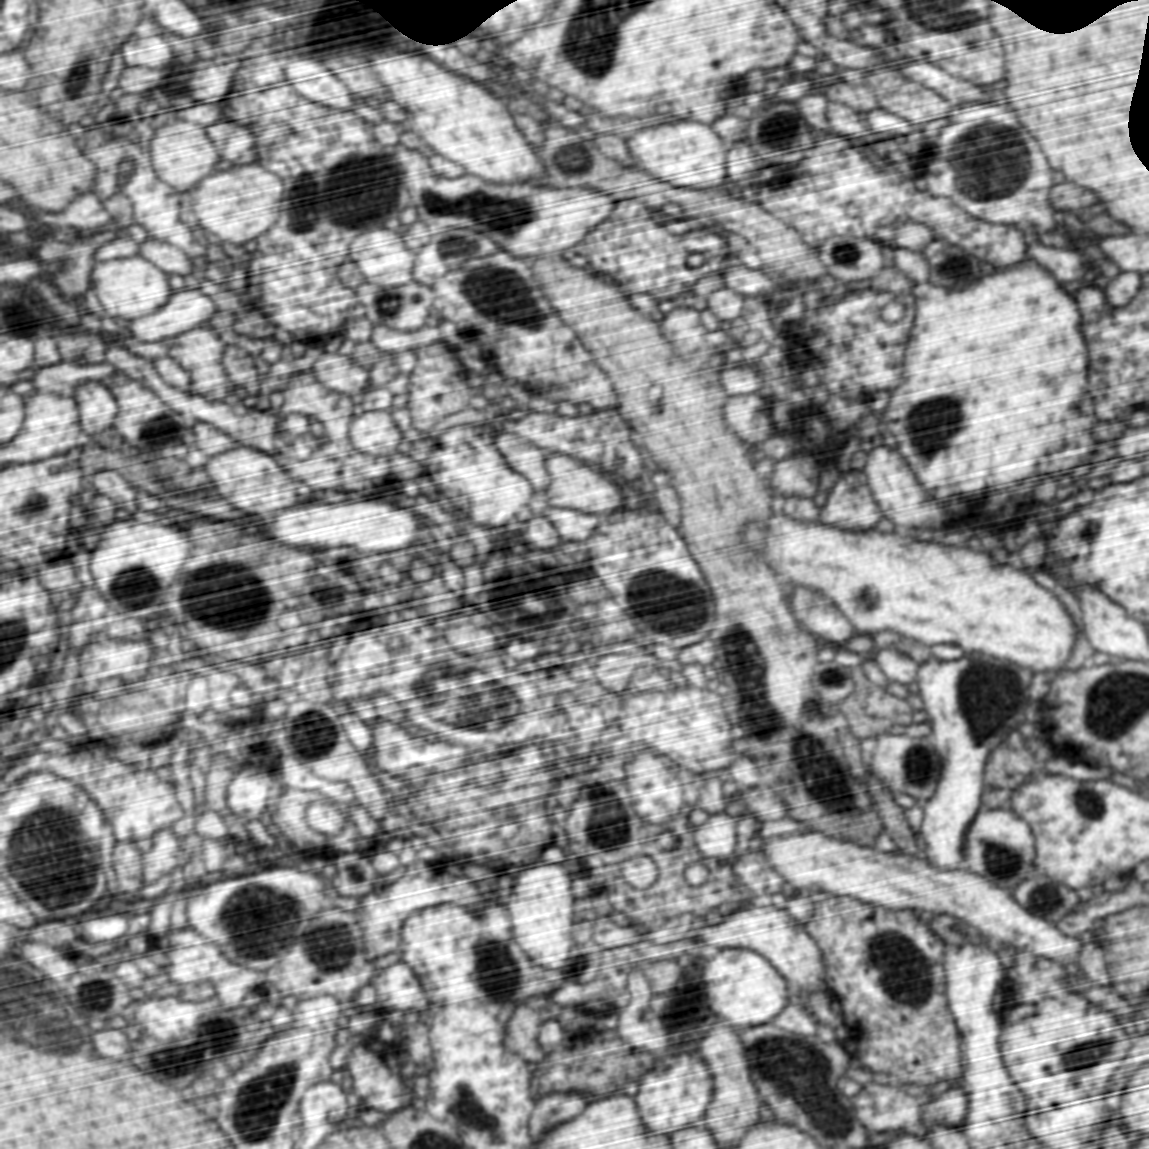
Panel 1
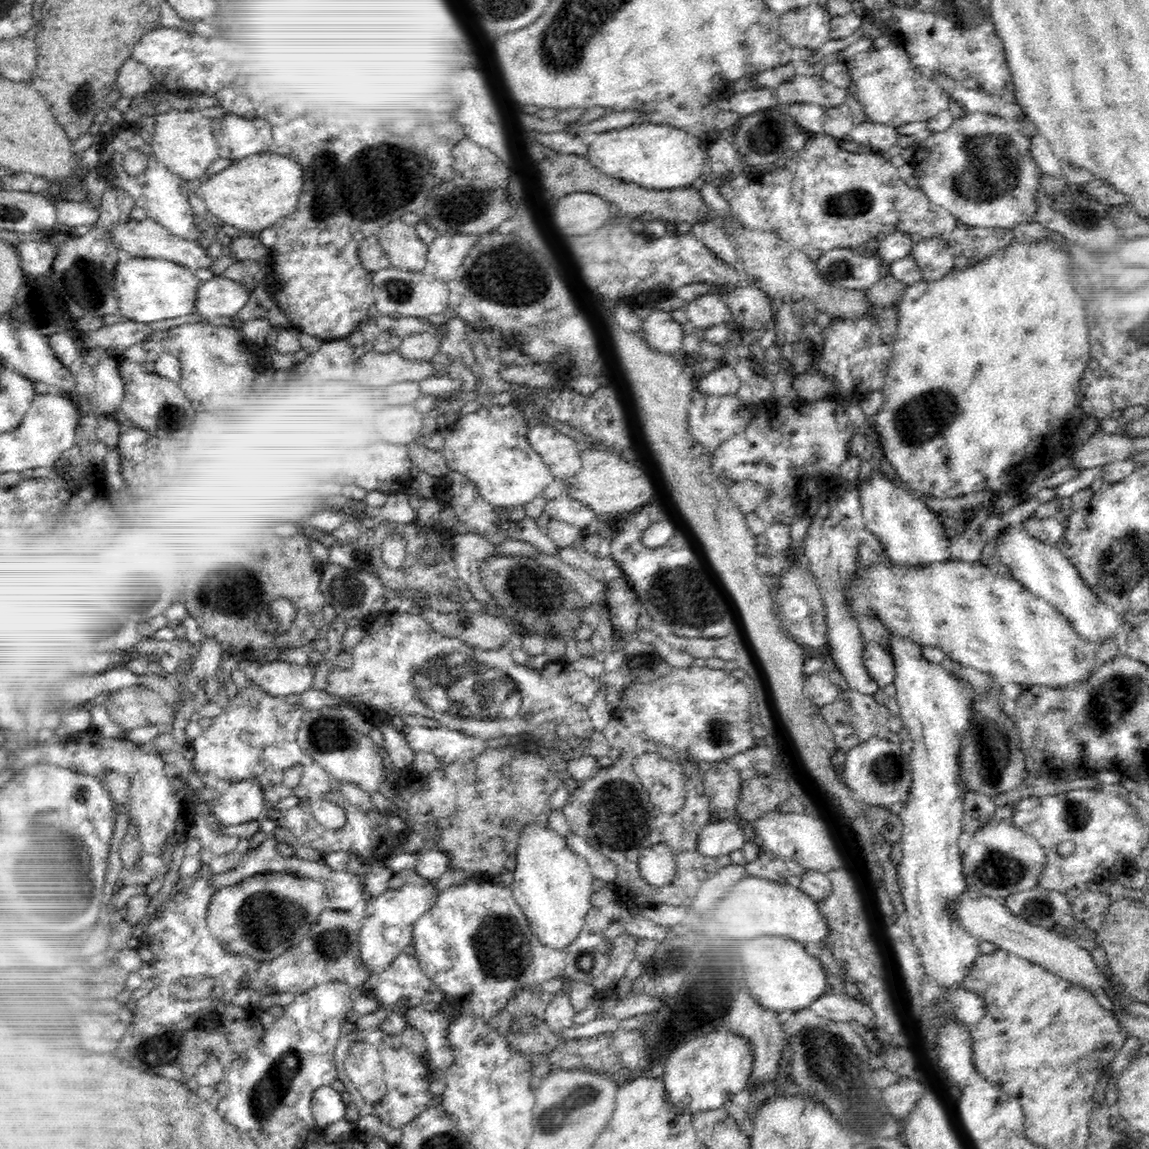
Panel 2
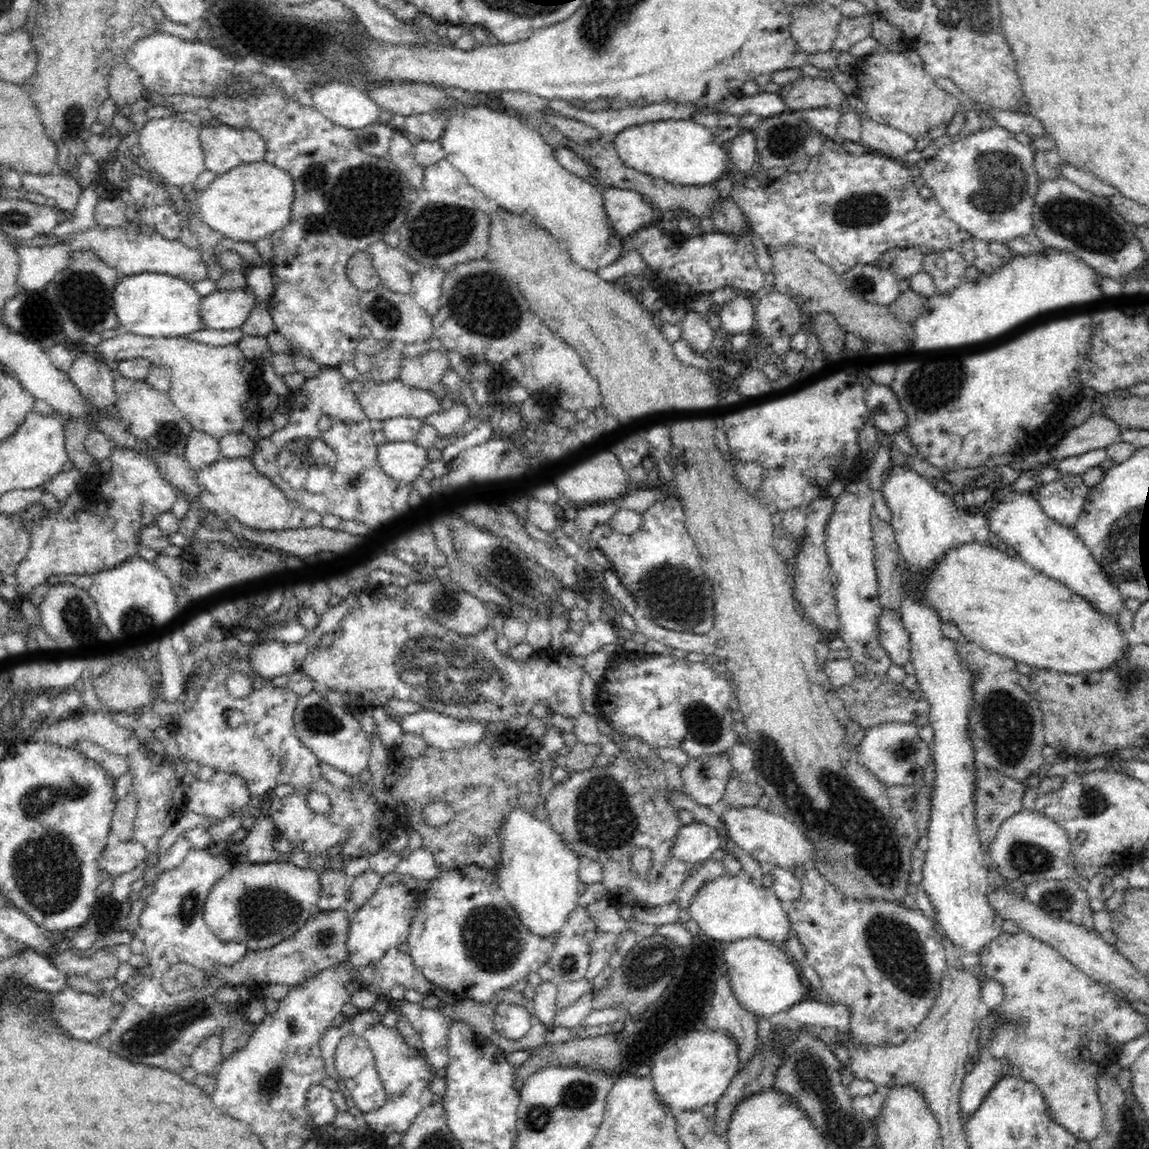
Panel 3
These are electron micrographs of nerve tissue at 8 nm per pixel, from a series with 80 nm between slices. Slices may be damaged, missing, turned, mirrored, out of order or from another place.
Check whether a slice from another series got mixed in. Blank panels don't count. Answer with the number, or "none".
none

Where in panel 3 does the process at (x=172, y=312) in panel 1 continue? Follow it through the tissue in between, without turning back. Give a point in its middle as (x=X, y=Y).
(x=226, y=309)

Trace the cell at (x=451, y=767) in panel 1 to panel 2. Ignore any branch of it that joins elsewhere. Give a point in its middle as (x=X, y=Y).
(x=448, y=746)

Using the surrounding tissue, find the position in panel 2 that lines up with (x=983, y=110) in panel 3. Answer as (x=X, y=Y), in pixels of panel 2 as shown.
(x=975, y=99)

